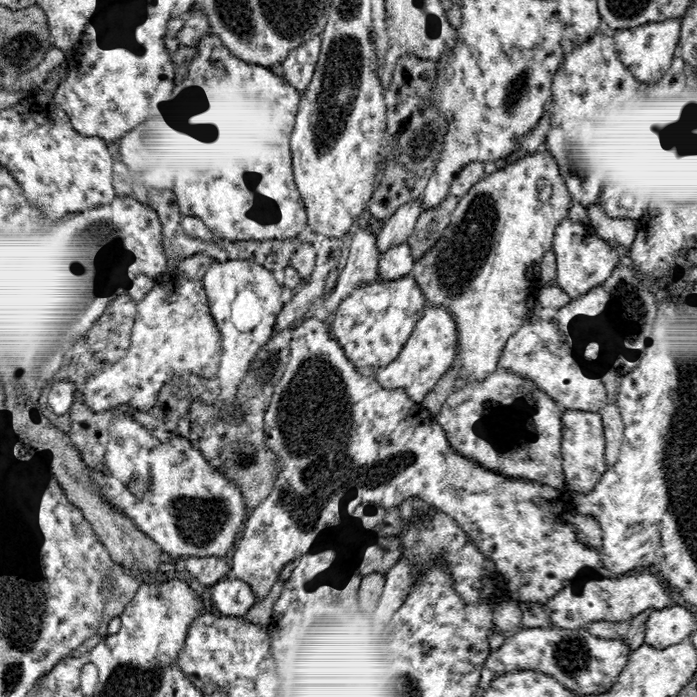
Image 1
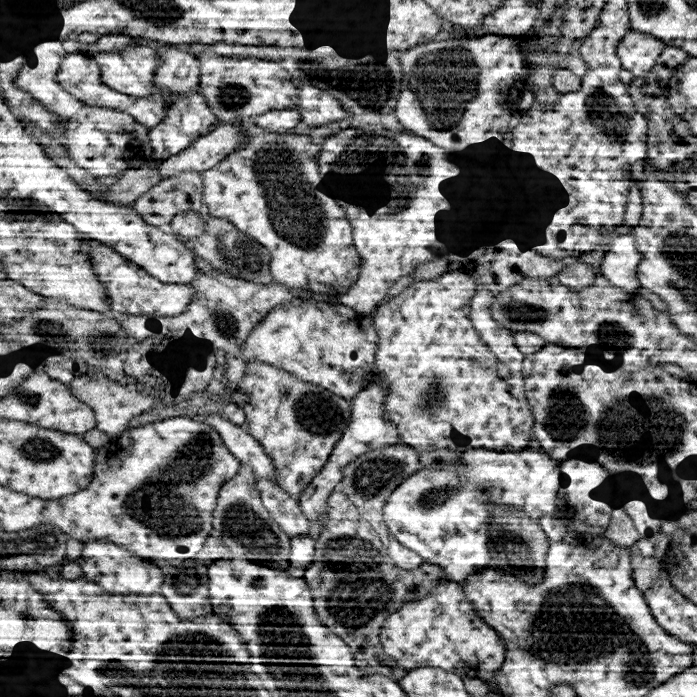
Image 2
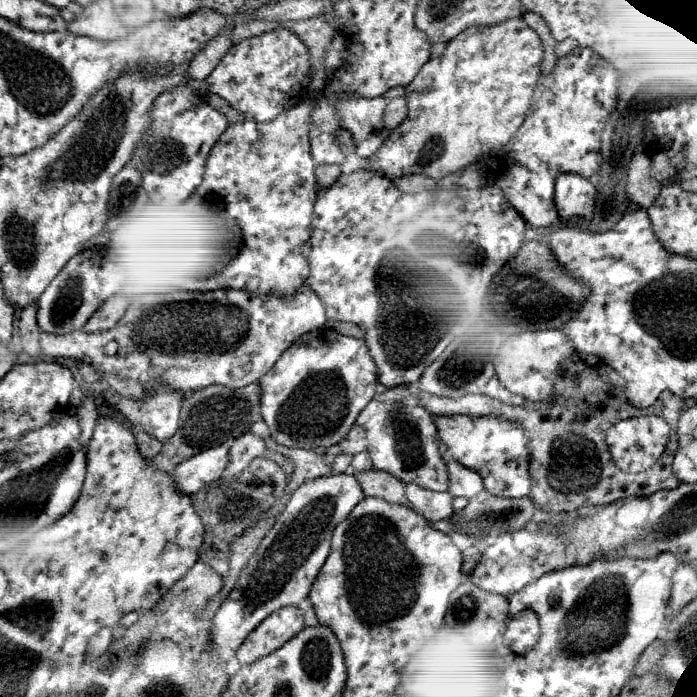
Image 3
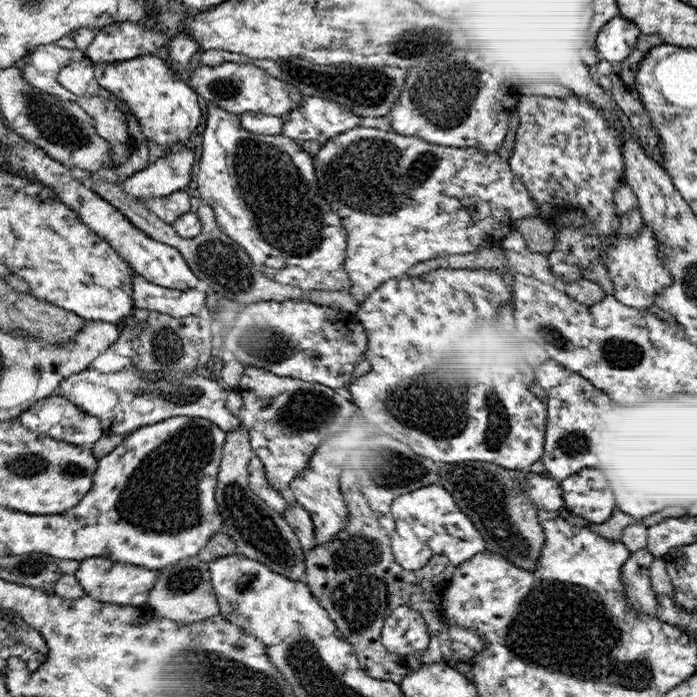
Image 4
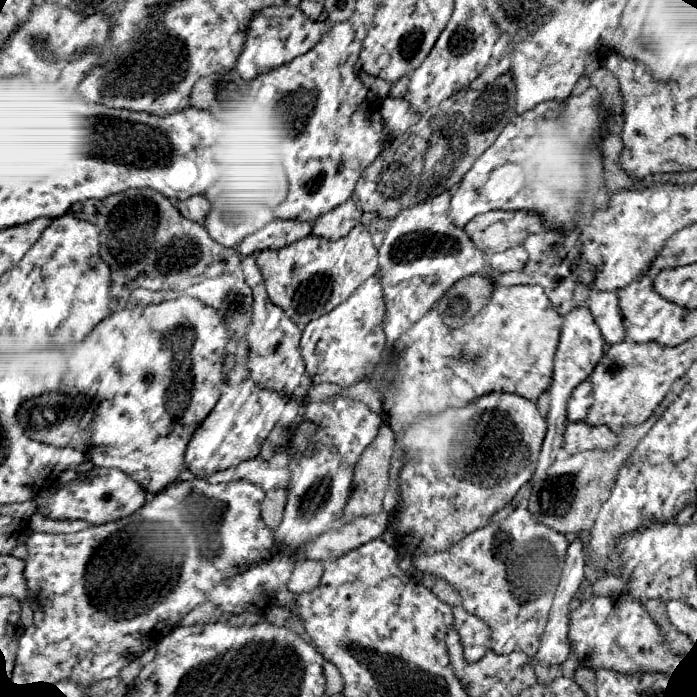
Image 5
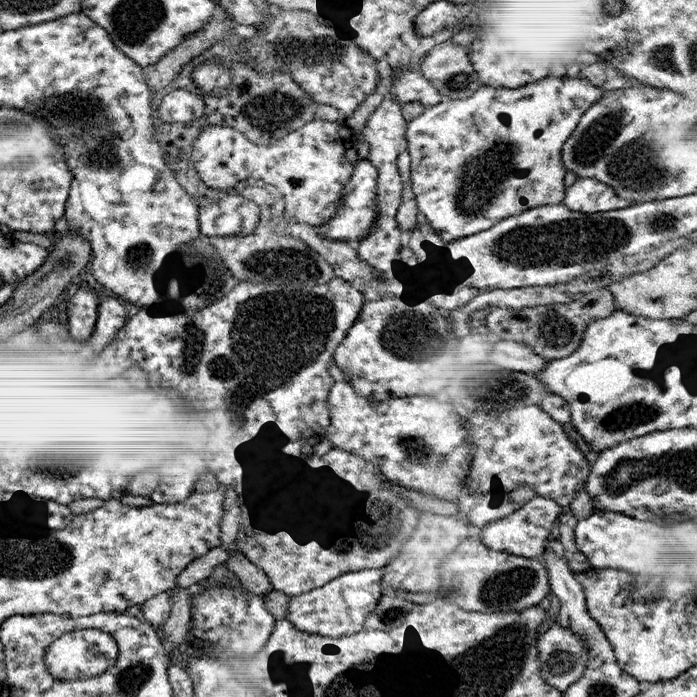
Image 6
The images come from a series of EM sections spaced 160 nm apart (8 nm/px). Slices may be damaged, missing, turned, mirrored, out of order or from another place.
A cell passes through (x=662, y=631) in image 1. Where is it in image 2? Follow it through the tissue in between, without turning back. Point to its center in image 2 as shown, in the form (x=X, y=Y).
(x=639, y=52)

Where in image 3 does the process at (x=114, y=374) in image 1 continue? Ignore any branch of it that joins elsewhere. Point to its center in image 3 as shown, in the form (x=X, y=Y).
(x=497, y=447)

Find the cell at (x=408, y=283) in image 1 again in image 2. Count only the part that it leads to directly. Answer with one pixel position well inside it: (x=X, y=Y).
(x=323, y=342)

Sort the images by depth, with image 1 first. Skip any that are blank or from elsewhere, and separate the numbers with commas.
1, 6, 3, 4, 2, 5

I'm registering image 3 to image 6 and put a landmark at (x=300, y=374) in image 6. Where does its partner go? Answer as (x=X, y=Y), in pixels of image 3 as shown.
(x=366, y=296)

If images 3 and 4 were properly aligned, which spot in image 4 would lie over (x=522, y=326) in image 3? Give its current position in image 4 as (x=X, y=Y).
(x=457, y=500)

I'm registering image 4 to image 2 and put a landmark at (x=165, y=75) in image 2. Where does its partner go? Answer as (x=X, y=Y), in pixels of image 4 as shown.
(x=159, y=77)

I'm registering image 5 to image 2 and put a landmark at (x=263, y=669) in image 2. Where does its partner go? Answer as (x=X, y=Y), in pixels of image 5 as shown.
(x=115, y=118)

